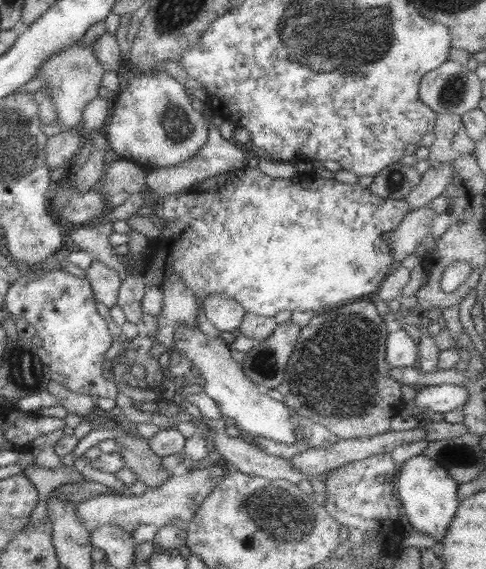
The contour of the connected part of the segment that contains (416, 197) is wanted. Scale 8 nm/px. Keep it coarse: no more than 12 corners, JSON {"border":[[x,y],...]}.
{"border":[[448,165],[428,168],[402,198],[409,210],[442,195],[450,184]]}

